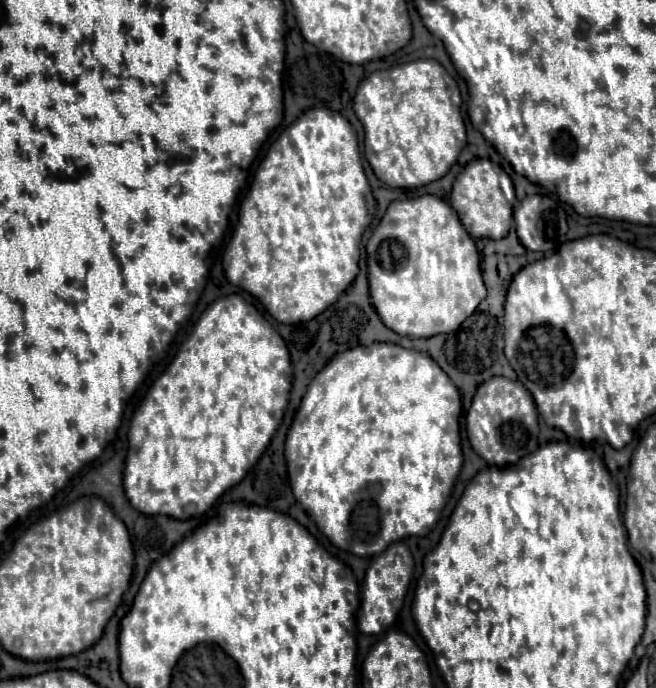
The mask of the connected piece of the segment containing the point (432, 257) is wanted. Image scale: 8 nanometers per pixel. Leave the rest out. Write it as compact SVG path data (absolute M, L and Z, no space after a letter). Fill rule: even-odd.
M435 195L393 201L367 243L369 291L381 321L405 337L451 333L485 299L479 251L455 211Z

